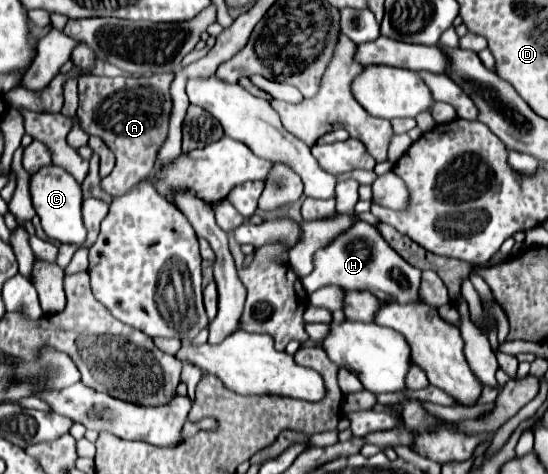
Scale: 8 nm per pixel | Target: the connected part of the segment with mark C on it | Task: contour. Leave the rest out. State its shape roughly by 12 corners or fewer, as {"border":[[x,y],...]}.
{"border":[[53,164],[29,178],[49,238],[81,244],[81,186]]}

